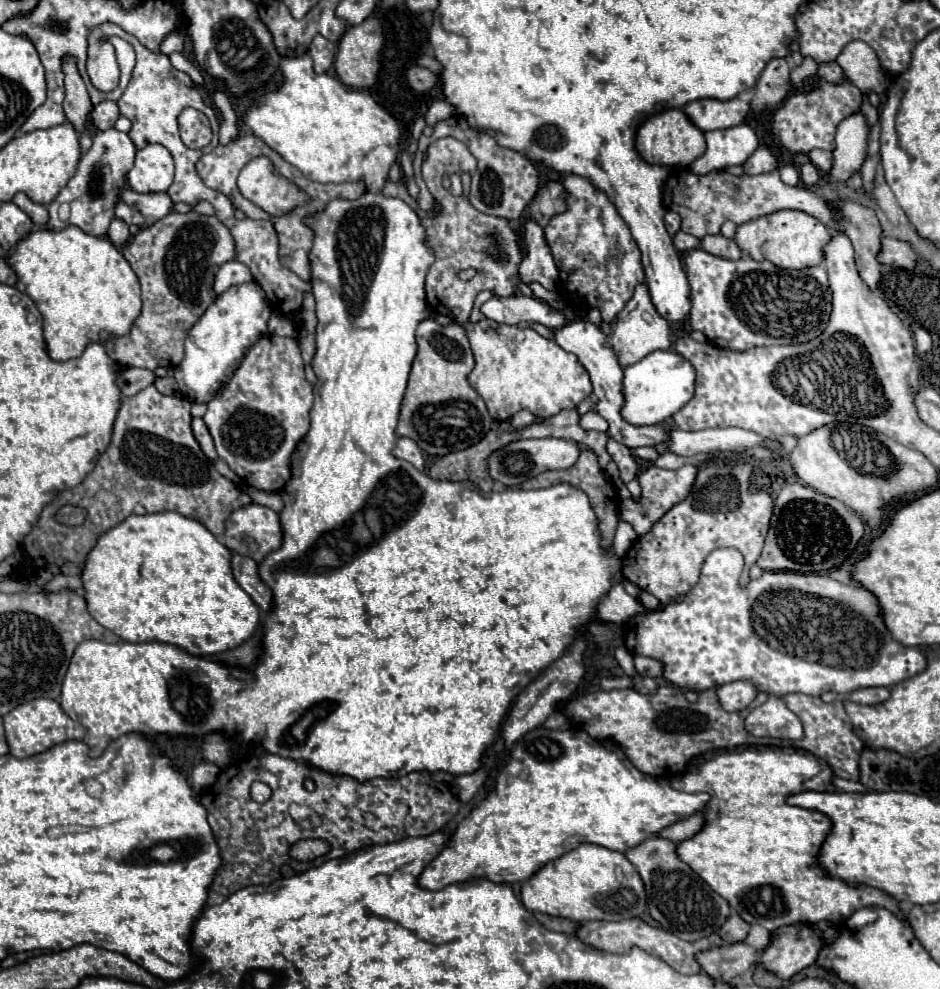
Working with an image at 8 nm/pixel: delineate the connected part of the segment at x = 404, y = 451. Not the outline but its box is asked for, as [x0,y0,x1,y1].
[392,438,424,470]

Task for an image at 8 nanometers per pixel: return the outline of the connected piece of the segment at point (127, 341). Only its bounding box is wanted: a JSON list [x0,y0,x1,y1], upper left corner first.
[104,212,234,368]

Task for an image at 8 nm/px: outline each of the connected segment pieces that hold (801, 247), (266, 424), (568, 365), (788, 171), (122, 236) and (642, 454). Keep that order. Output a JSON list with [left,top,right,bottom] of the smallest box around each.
[[736,210,830,270],[204,336,314,492],[464,318,592,422],[780,164,800,186],[108,218,130,246],[631,447,661,460]]

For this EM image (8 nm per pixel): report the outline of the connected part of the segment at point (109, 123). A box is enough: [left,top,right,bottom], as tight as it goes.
[90,100,120,130]

